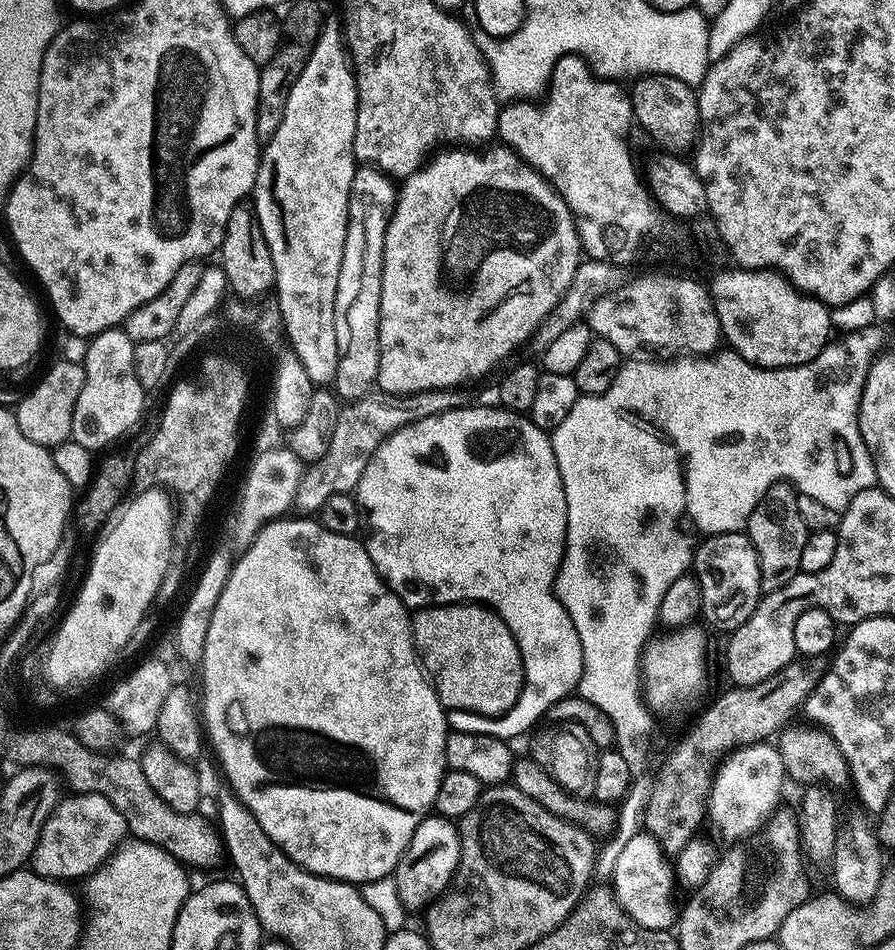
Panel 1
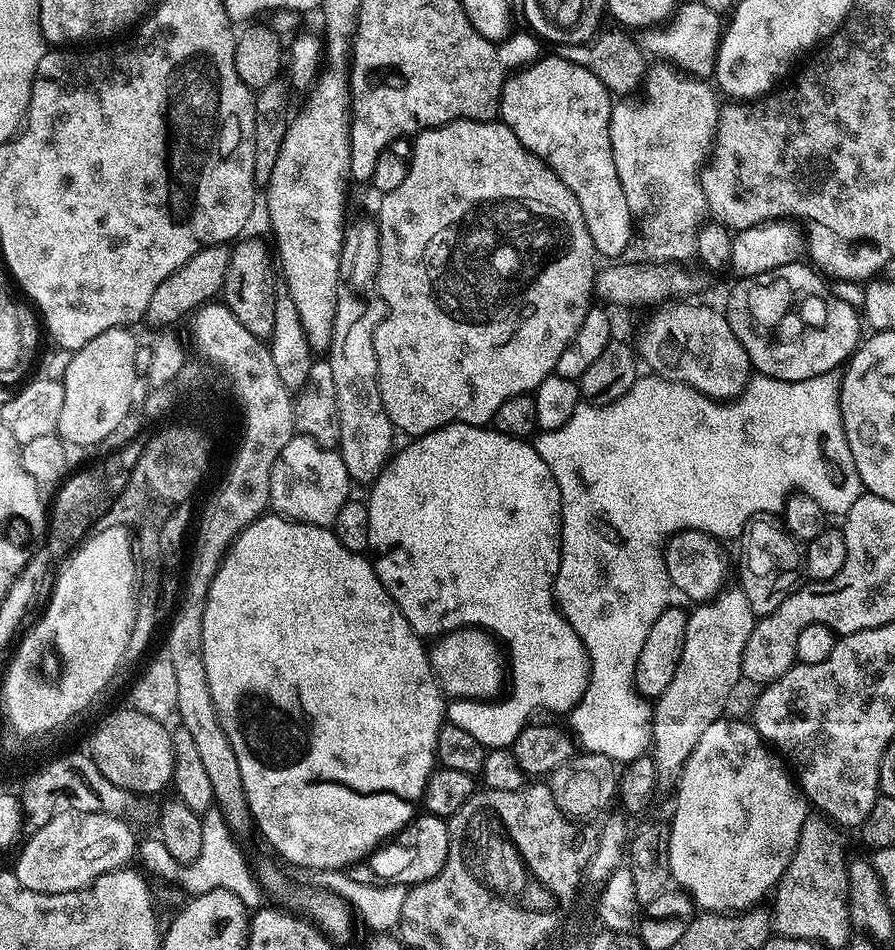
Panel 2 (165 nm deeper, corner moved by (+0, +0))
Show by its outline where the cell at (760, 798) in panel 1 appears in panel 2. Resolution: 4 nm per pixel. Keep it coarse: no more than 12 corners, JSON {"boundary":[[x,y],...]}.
{"boundary":[[747,719],[710,722],[674,785],[668,875],[755,909],[810,808]]}

